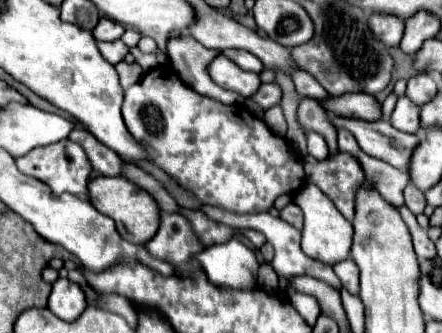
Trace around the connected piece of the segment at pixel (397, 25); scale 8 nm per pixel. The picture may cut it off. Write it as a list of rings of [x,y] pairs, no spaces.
[[[376,16],[368,18],[368,26],[372,34],[386,46],[398,46],[400,36],[404,34],[404,22],[396,20],[396,16]]]

